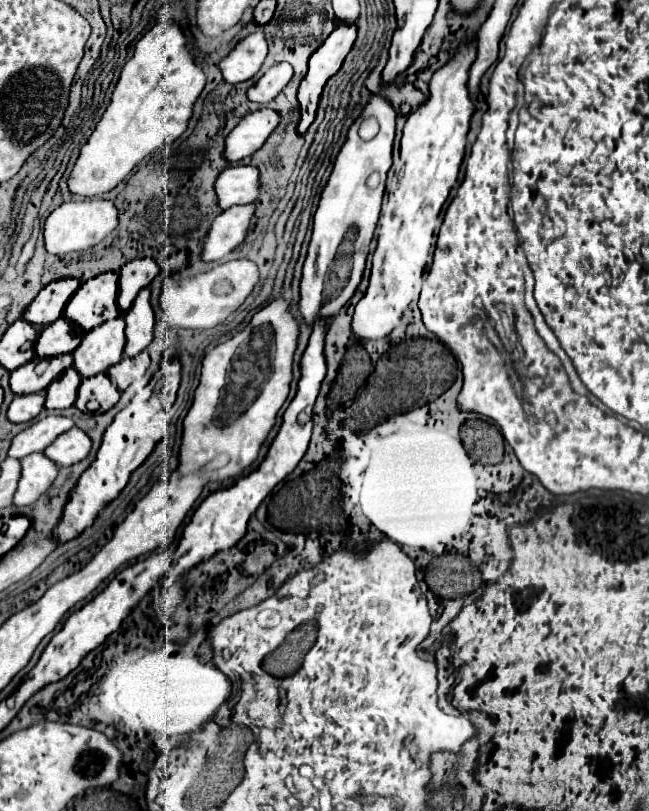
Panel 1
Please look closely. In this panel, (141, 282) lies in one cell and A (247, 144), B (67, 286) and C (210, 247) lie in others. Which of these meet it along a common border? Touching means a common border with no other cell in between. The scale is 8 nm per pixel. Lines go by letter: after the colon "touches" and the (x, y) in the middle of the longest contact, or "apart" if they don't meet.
A: apart
B: apart
C: apart

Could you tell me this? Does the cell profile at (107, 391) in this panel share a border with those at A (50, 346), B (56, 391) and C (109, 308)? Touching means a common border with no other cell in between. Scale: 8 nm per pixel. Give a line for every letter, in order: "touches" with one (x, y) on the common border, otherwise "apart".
A: apart
B: touches (77, 391)
C: apart

